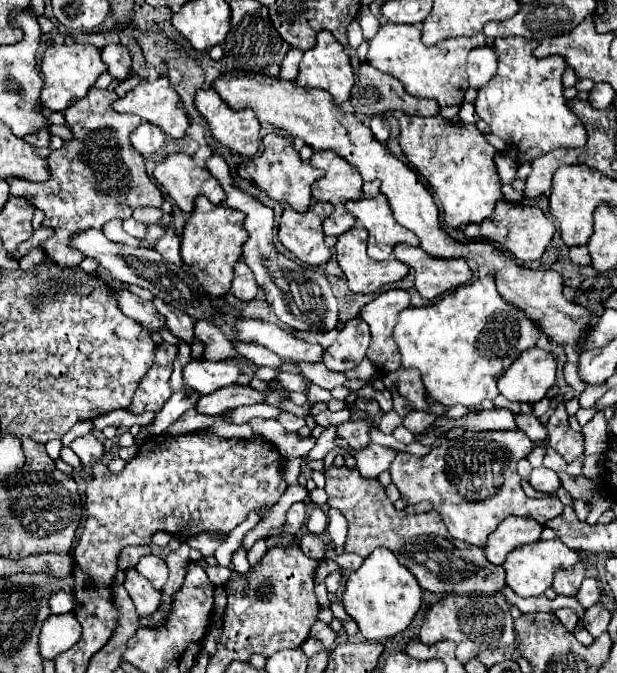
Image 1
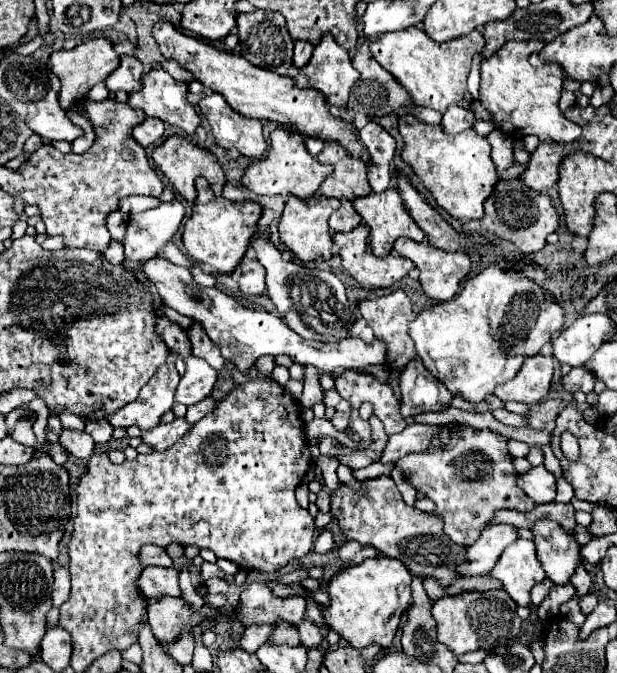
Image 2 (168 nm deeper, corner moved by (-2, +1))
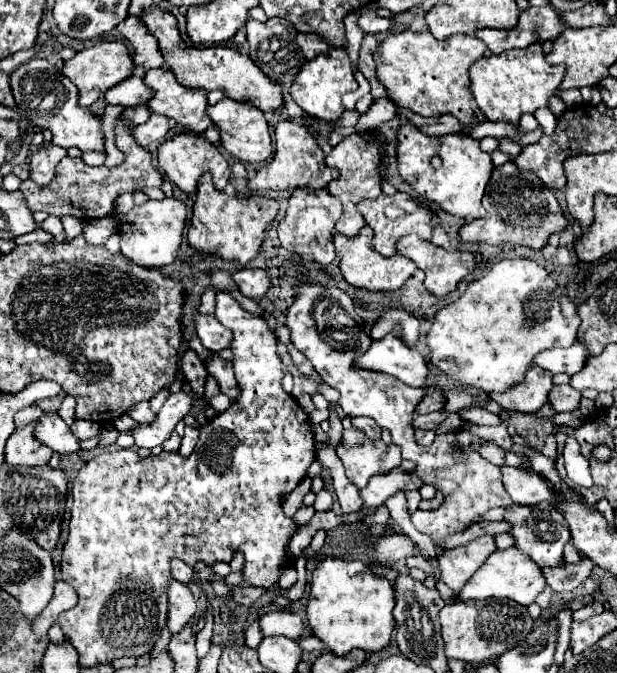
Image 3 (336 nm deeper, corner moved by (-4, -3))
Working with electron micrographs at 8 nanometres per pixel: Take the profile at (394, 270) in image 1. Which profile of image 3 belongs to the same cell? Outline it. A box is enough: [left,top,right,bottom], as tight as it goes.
[333,226,415,290]

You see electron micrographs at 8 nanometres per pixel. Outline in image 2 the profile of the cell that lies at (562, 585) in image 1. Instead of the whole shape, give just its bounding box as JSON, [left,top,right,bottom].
[531,520,581,584]

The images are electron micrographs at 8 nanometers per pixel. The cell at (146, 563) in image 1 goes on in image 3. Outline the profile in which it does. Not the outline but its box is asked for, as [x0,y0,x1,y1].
[167,578,195,632]

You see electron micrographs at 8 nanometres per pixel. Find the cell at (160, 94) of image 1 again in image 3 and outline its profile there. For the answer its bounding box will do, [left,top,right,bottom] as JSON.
[145,70,211,134]

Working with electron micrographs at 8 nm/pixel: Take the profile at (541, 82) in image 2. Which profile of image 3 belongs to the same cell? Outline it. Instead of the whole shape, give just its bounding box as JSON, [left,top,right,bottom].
[471,44,565,126]

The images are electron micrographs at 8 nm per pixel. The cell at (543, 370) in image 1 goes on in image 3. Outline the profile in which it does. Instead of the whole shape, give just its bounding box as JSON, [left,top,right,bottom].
[491,368,553,412]

